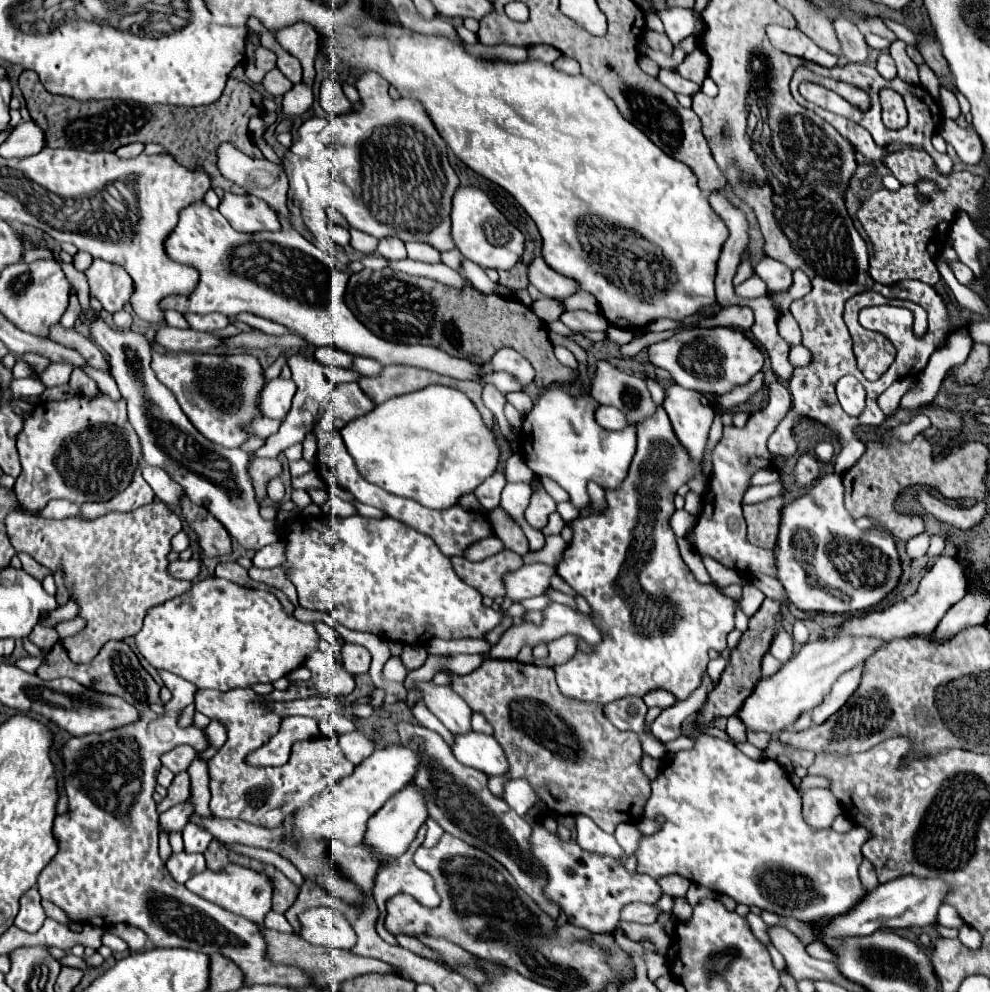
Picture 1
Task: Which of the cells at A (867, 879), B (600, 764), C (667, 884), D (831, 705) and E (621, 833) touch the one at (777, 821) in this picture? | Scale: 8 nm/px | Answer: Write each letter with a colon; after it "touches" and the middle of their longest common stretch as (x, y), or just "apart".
A: touches (858, 875)
B: touches (647, 798)
C: touches (682, 876)
D: apart
E: touches (638, 845)

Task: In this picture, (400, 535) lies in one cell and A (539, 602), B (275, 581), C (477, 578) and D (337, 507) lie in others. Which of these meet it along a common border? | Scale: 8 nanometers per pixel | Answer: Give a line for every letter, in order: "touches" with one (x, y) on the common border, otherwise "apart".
A: touches (523, 606)
B: touches (291, 583)
C: touches (464, 580)
D: touches (339, 515)

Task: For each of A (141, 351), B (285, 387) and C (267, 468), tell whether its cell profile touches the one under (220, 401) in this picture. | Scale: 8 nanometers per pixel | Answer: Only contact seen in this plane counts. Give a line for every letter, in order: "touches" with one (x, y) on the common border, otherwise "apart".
A: touches (182, 409)
B: touches (257, 400)
C: apart

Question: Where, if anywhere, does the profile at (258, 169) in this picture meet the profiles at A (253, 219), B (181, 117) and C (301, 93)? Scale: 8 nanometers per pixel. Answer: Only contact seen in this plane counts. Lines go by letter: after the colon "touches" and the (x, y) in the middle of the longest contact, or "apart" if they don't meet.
A: touches (270, 206)
B: touches (242, 152)
C: apart

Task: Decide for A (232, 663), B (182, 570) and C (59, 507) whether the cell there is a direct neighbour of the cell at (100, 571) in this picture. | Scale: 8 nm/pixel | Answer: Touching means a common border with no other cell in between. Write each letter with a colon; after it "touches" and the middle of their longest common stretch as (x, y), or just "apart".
A: touches (159, 604)
B: touches (175, 576)
C: touches (53, 518)

